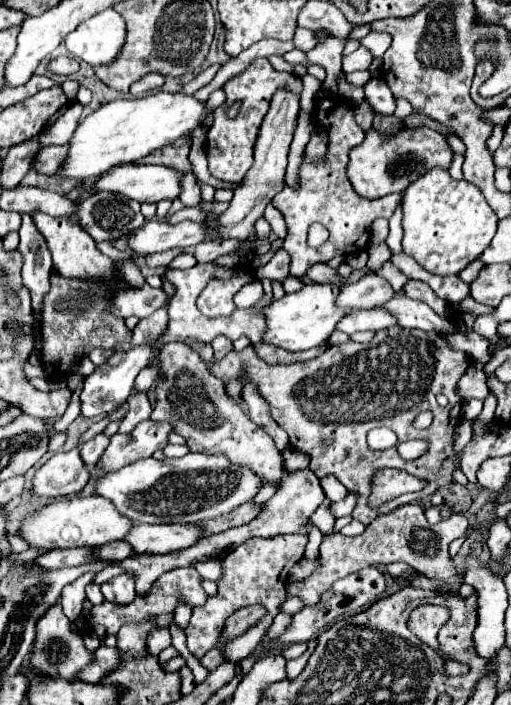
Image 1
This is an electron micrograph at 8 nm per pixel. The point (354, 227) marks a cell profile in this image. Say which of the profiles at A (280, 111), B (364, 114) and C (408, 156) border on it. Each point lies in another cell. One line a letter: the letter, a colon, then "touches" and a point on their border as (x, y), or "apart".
A: touches (278, 192)
B: touches (356, 121)
C: touches (352, 184)

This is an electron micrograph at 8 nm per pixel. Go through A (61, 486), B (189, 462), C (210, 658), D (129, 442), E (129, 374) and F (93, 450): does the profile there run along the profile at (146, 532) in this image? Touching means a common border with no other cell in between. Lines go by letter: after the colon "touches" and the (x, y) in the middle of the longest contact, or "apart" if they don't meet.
A: apart
B: touches (167, 523)
C: apart
D: apart
E: apart
F: apart

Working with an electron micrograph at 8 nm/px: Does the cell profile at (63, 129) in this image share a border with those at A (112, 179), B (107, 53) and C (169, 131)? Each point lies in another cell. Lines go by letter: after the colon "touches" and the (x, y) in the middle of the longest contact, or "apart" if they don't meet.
A: apart
B: apart
C: touches (75, 129)

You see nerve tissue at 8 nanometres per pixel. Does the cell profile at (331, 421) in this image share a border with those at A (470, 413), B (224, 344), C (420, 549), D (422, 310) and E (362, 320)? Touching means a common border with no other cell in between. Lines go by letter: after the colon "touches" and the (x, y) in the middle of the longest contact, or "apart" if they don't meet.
A: touches (461, 409)
B: touches (225, 355)
C: touches (389, 511)
D: touches (422, 330)
E: touches (386, 328)

